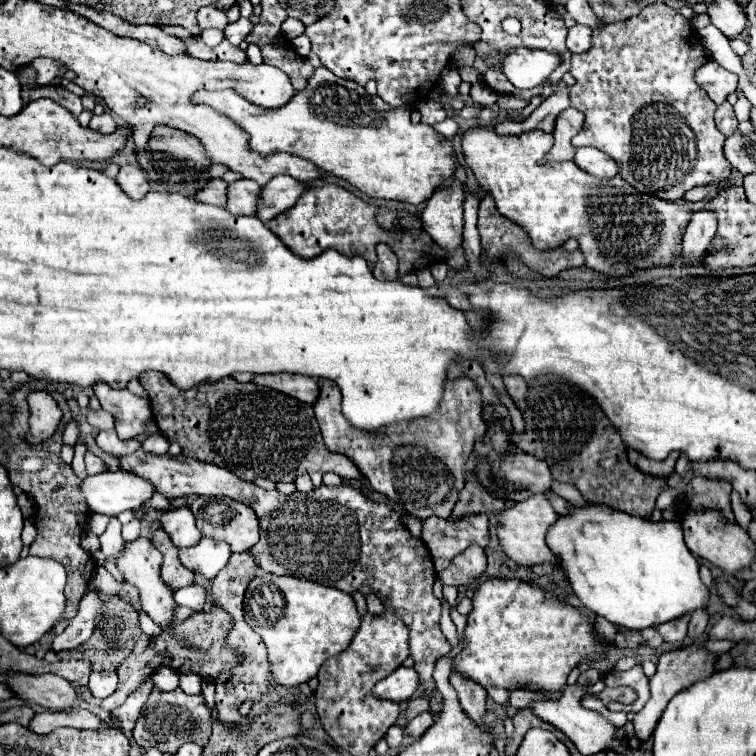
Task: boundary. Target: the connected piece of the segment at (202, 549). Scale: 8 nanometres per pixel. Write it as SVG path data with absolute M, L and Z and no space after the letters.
M201 538L201 544L179 550L179 558L185 568L199 572L207 580L213 580L229 564L231 548L225 542Z

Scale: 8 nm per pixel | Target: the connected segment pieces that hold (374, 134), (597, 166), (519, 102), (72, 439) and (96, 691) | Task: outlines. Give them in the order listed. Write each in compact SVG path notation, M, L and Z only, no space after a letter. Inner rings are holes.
M323 66L315 68L307 86L287 104L271 110L249 102L235 90L199 90L191 102L205 104L241 126L249 134L249 150L257 154L289 152L305 158L319 170L347 180L371 198L419 204L429 200L433 190L453 176L453 144L431 126L413 124L409 120L409 106L393 110L379 96L369 98L363 86L337 78Z
M577 148L573 162L597 178L611 178L617 174L617 164L597 148Z
M499 95L497 106L502 111L521 111L528 105L528 102L514 95Z
M71 420L71 422L65 426L63 442L65 442L65 444L77 444L77 440L79 440L79 422L77 422L77 420Z
M93 672L89 678L89 690L95 698L105 698L117 690L115 672Z

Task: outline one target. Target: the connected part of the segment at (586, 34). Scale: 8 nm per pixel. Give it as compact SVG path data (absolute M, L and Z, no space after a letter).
M575 24L573 28L569 28L567 34L567 48L571 52L585 52L591 46L591 28L587 28L585 24Z

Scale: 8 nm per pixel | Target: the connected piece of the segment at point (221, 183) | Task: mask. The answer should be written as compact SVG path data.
M221 178L211 180L201 192L197 192L195 200L213 204L213 206L225 206L227 204L227 182Z

